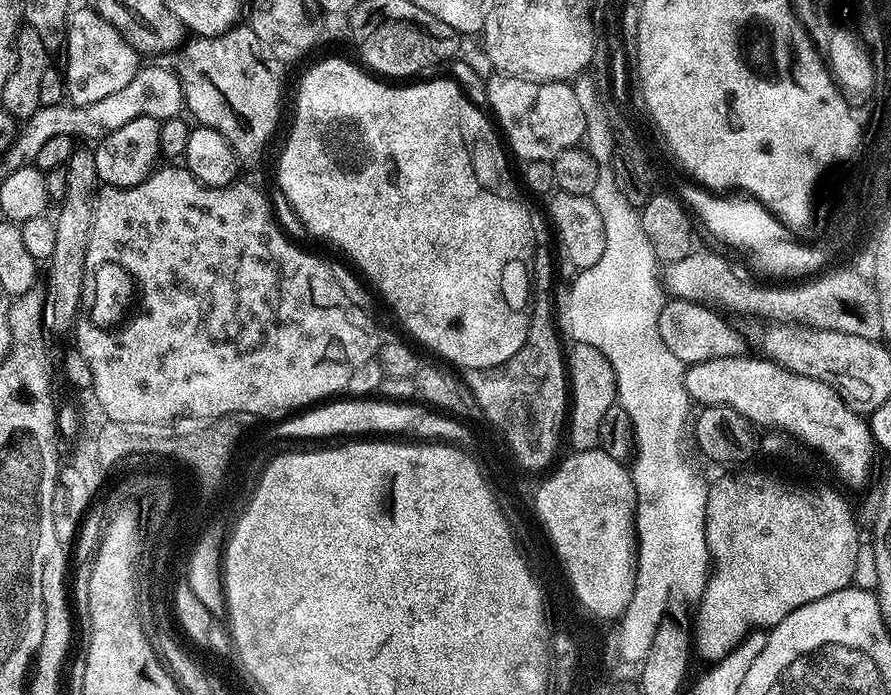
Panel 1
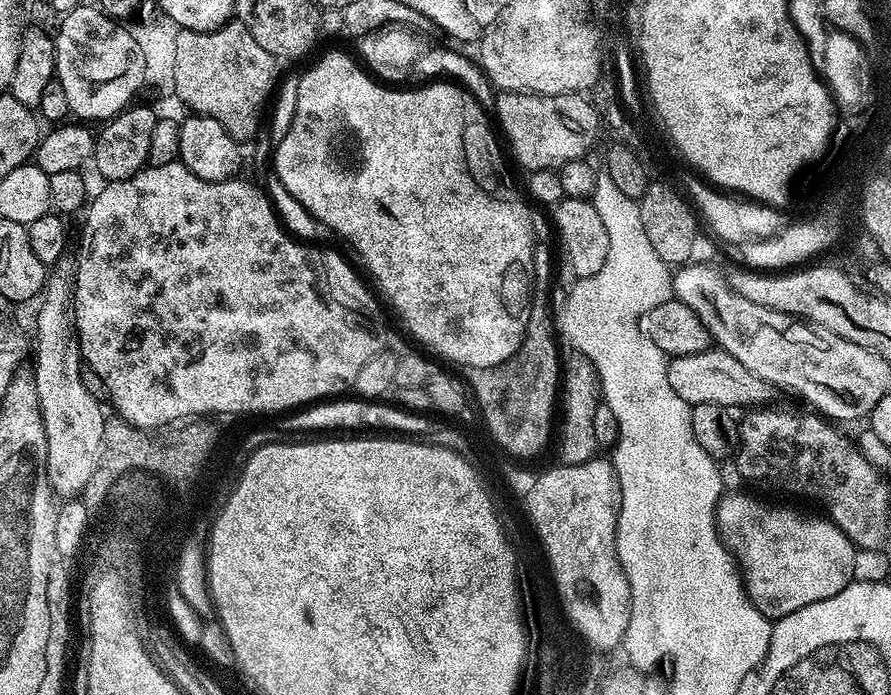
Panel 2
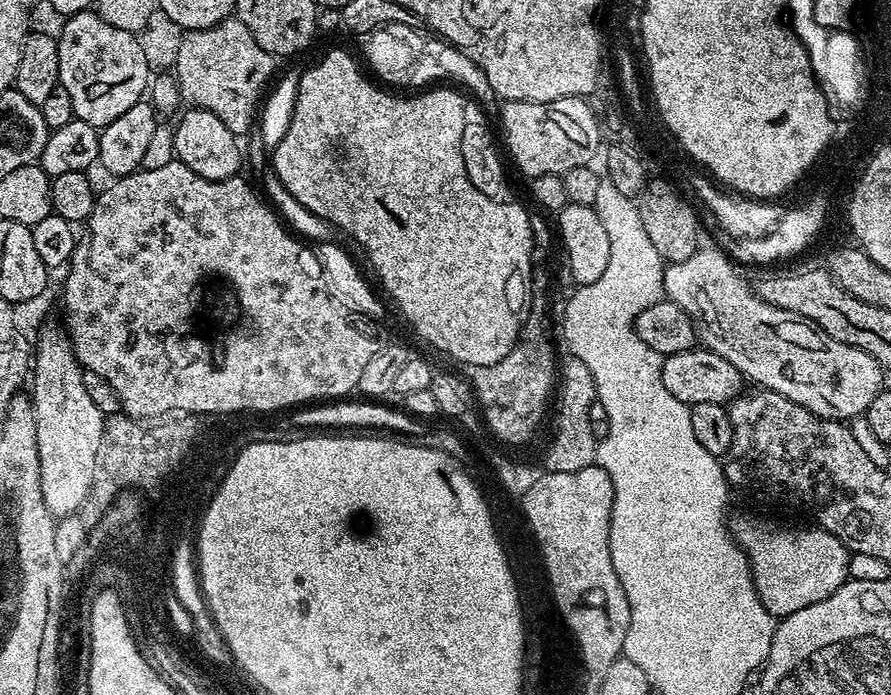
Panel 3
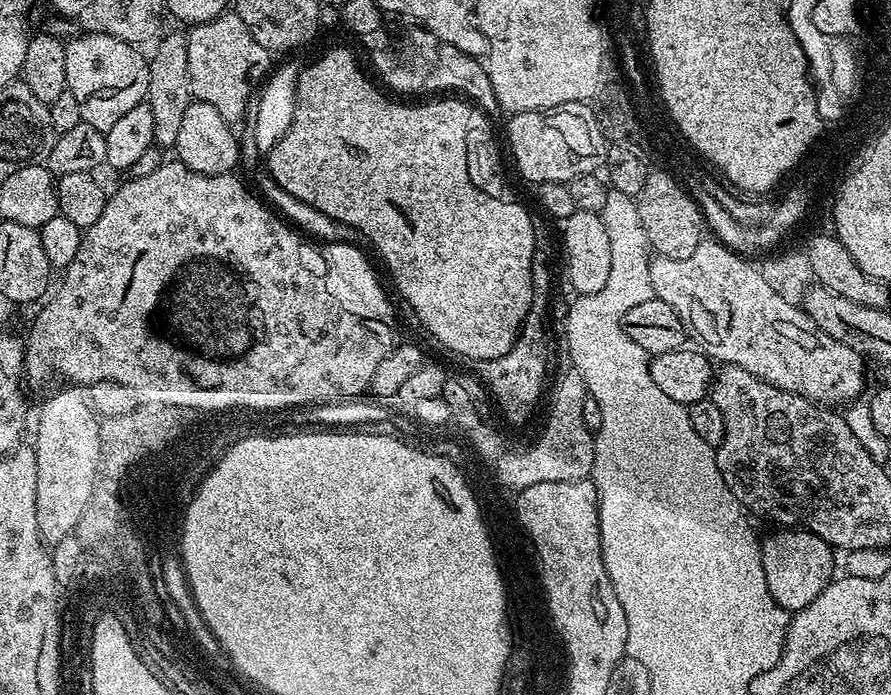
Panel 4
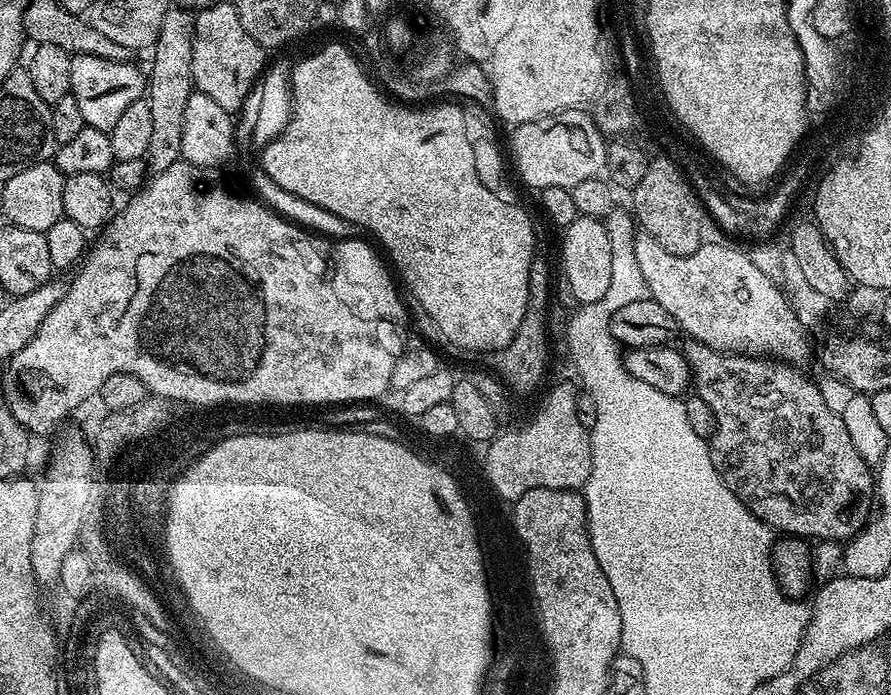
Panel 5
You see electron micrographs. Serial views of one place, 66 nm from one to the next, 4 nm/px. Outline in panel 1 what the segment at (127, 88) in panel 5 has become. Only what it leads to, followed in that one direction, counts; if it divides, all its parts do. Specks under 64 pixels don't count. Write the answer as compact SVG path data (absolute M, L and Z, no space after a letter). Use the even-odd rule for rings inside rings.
M92 6L73 7L69 11L62 55L62 71L68 87L67 99L74 105L92 104L117 93L129 85L142 67L141 53Z

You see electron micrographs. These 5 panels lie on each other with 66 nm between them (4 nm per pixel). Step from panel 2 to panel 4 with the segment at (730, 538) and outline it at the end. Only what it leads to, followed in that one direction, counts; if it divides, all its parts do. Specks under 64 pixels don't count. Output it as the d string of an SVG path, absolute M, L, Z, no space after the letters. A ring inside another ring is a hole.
M784 526L779 530L772 530L767 537L763 537L760 545L762 566L768 592L774 598L776 607L785 608L789 614L802 611L833 579L832 556L834 549L822 538L799 526Z

